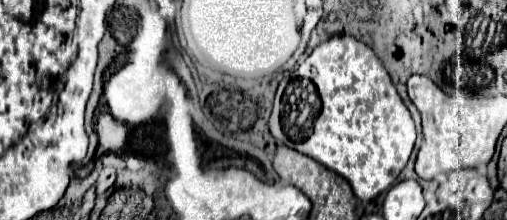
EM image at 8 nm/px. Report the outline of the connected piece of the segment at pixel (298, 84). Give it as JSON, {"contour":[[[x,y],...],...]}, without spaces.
{"contour":[[[350,35],[330,37],[304,59],[304,63],[292,73],[288,85],[282,85],[276,93],[268,127],[278,143],[300,151],[342,175],[350,183],[354,195],[366,203],[392,187],[400,171],[406,167],[416,141],[410,111],[392,85],[384,65],[368,45]]]}

